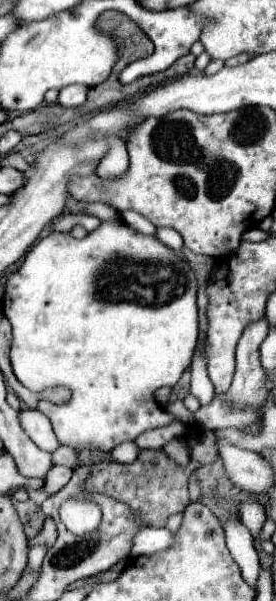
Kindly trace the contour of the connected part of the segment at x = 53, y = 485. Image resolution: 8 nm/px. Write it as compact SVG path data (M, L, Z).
M53 466L45 479L45 492L49 495L59 492L70 481L72 474L73 470L66 466Z

